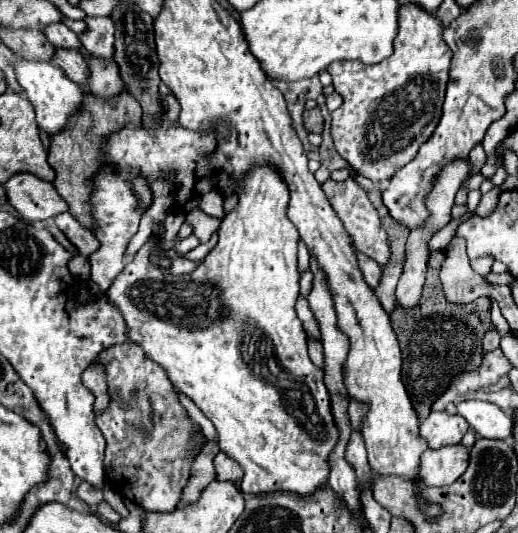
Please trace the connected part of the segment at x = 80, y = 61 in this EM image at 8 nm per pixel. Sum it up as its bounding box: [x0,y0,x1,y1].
[52,51,88,85]

